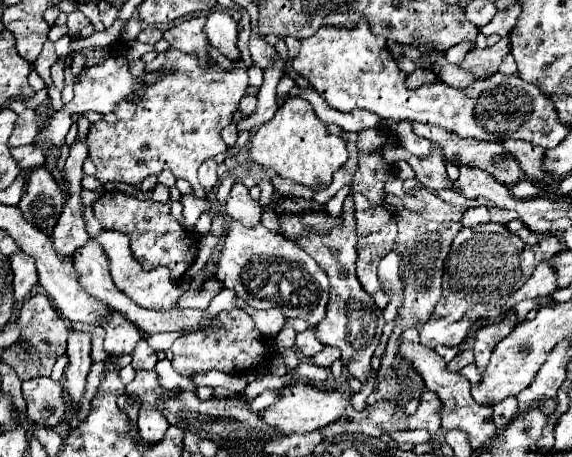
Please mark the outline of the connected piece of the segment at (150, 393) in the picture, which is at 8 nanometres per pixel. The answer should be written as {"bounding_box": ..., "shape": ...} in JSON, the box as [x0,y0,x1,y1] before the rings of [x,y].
{"bounding_box":[126,370,168,410],"shape":[[[156,370],[152,372],[138,372],[136,378],[126,386],[126,394],[128,396],[138,396],[142,402],[142,408],[152,410],[156,406],[156,402],[160,400],[162,394],[168,394],[168,390],[164,390],[158,384],[158,374]]]}

